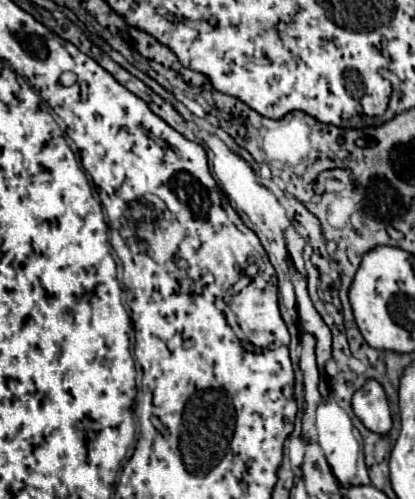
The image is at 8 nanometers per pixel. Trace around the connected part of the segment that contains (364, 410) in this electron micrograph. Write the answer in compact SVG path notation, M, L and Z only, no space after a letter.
M366 380L366 384L354 392L352 408L362 424L376 434L386 434L386 430L390 430L392 418L388 410L388 400L378 380Z

